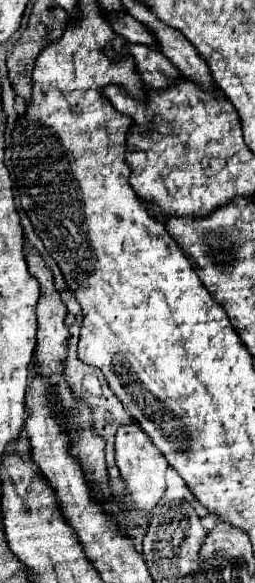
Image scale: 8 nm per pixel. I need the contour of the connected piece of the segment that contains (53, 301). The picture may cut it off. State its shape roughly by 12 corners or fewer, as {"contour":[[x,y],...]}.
{"contour":[[26,251],[40,283],[36,365],[54,391],[66,359],[66,305],[52,271]]}

